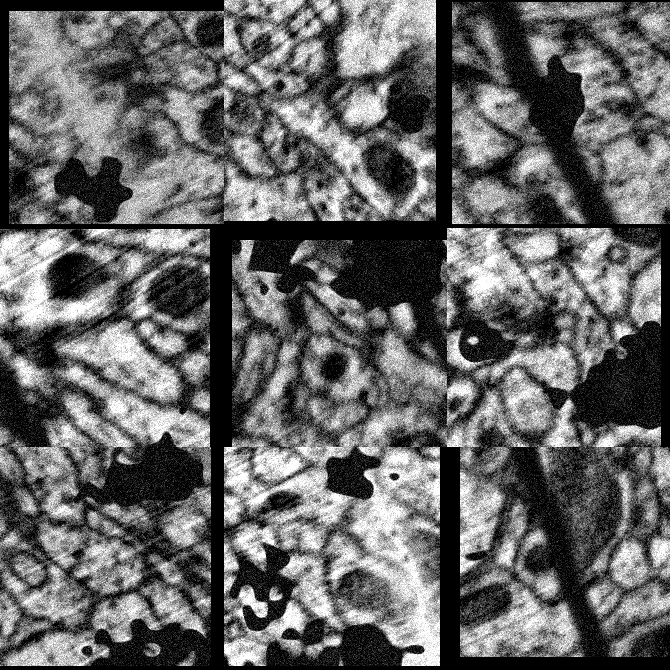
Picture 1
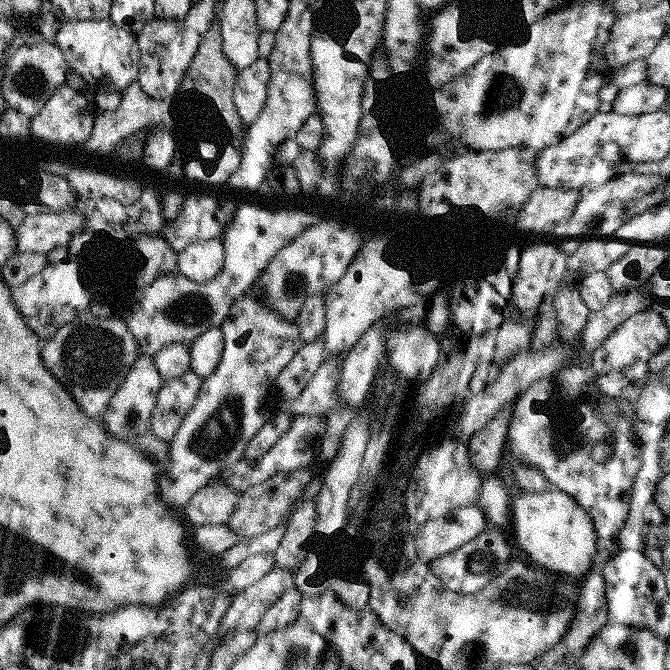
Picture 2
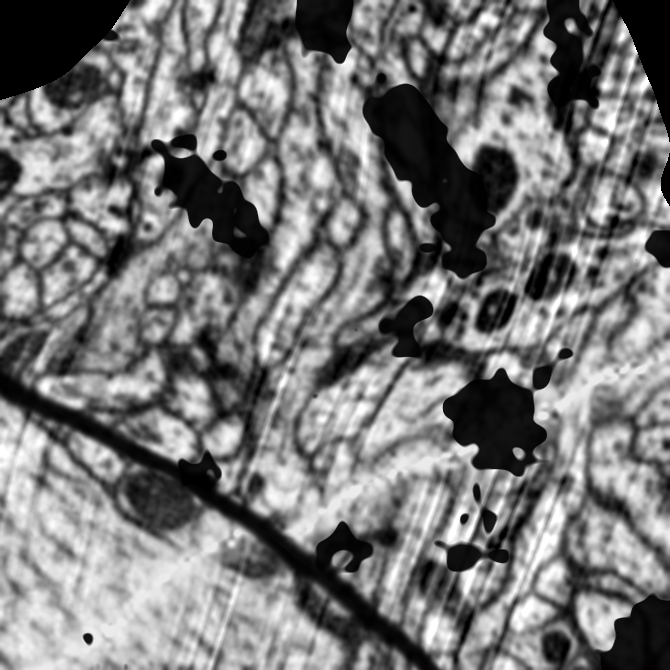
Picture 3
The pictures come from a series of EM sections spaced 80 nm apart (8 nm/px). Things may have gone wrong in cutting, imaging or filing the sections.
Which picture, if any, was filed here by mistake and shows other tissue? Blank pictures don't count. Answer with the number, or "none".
none

